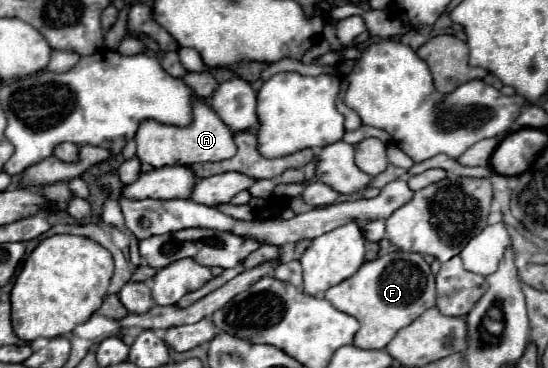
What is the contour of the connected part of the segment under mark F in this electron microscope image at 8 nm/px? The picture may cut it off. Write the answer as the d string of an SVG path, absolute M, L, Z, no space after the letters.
M394 251L374 261L366 261L350 279L330 287L324 295L338 311L358 319L360 329L354 337L354 345L360 349L384 349L394 335L410 325L424 309L434 307L434 275L430 265L420 253Z

